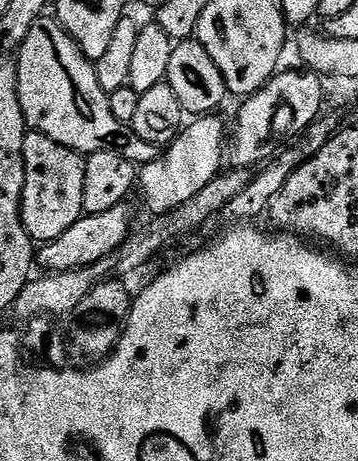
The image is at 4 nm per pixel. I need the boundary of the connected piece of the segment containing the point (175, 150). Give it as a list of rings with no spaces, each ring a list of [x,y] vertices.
[[[210,113],[194,118],[192,120],[193,124],[190,127],[188,124],[181,134],[158,154],[154,163],[144,164],[140,168],[139,195],[141,191],[141,199],[145,202],[145,207],[149,210],[148,214],[150,216],[162,215],[179,205],[183,205],[183,201],[191,201],[191,197],[195,197],[195,193],[199,193],[199,189],[211,185],[214,177],[222,174],[223,160],[227,155],[227,123],[225,127],[224,121],[216,119],[217,117],[216,114]]]

